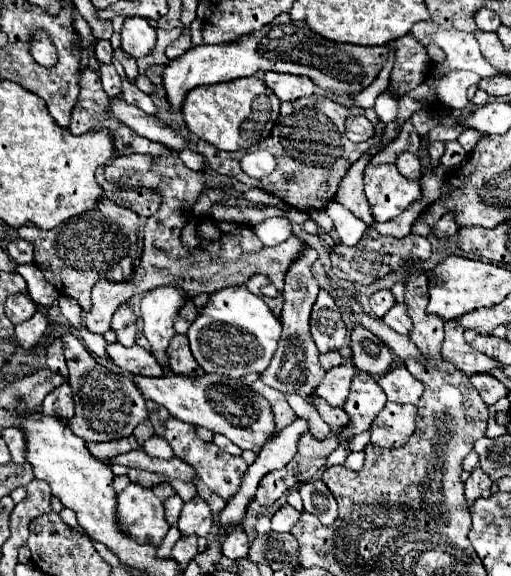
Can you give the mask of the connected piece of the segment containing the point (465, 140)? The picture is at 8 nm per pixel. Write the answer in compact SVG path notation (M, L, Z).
M466 130L466 132L460 134L458 142L460 142L460 146L462 146L466 152L470 152L470 150L478 144L478 138L480 138L480 136L482 136L482 134L476 132L476 130Z

